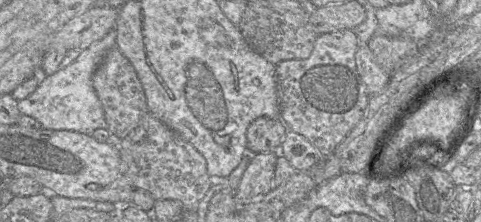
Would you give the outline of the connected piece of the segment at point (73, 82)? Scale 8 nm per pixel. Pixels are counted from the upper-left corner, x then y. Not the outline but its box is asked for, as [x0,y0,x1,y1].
[18,29,116,135]

